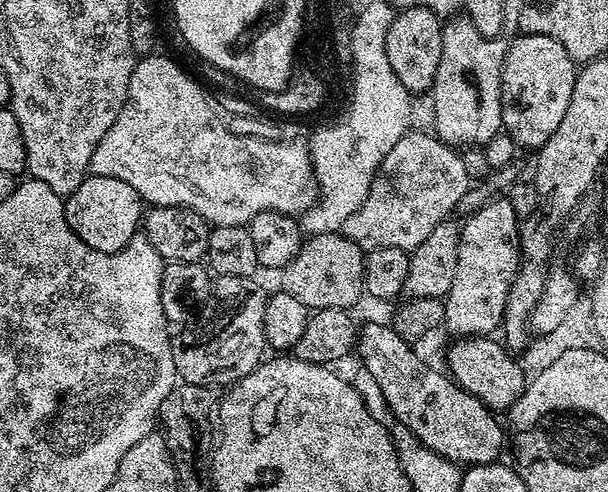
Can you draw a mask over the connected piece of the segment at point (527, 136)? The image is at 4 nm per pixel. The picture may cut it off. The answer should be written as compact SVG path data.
M520 34L511 45L507 45L502 66L502 122L503 131L520 148L539 150L547 142L554 130L558 130L558 122L566 114L566 106L570 106L570 94L574 94L577 65L570 54L554 38L535 34Z

